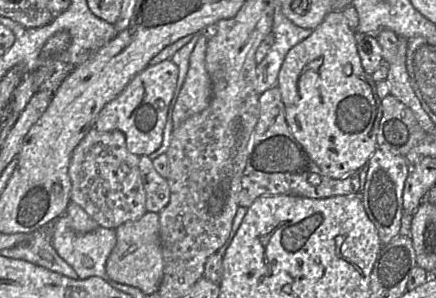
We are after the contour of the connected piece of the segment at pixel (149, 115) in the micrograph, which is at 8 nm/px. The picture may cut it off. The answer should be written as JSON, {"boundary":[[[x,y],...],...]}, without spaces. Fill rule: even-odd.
{"boundary":[[[170,59],[153,65],[147,65],[138,72],[99,112],[94,124],[98,131],[121,131],[125,136],[127,150],[138,156],[150,155],[163,141],[170,103],[178,80],[178,66]]]}

